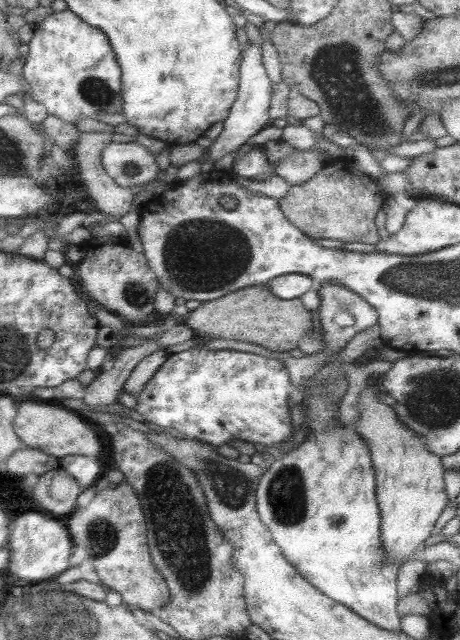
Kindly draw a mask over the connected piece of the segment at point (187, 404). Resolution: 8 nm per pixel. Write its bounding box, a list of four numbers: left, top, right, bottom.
[133,348,293,447]

